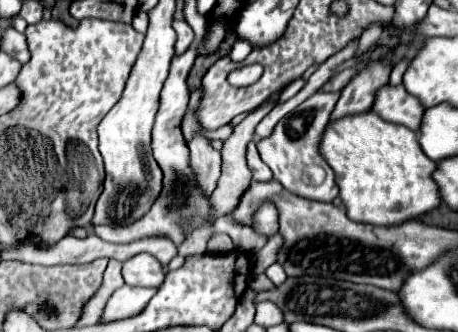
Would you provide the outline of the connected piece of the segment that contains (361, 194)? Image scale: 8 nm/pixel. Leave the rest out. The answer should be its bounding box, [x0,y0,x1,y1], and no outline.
[319,112,441,226]

